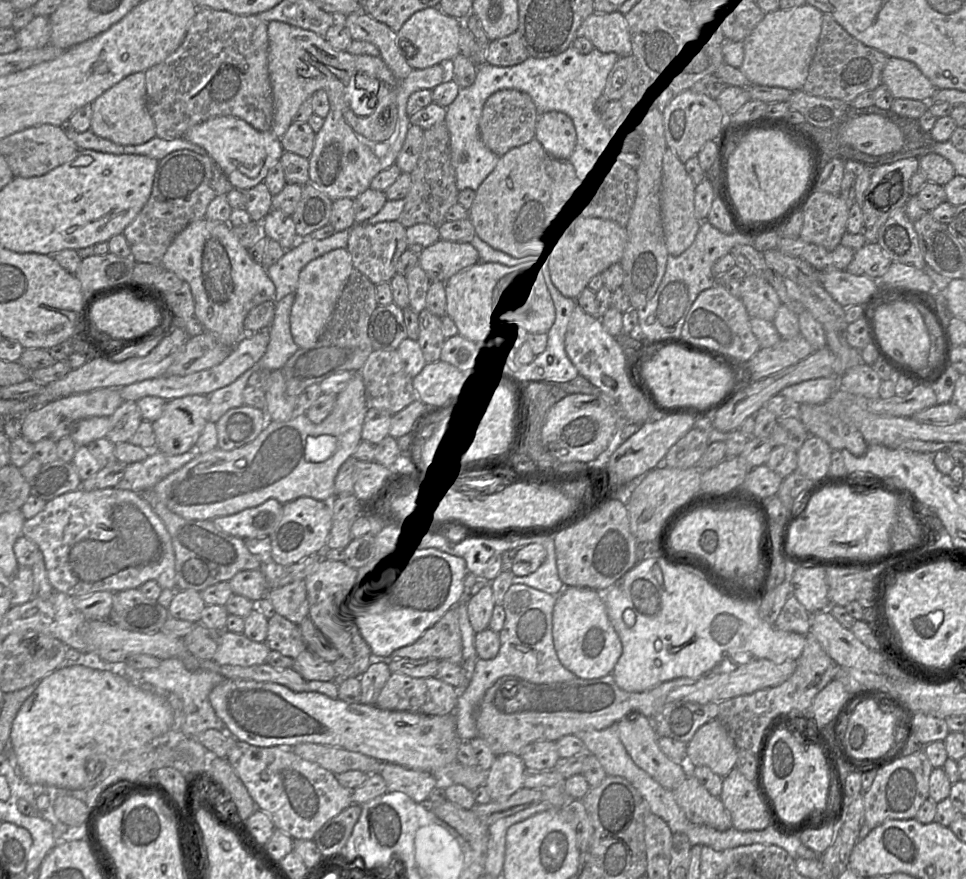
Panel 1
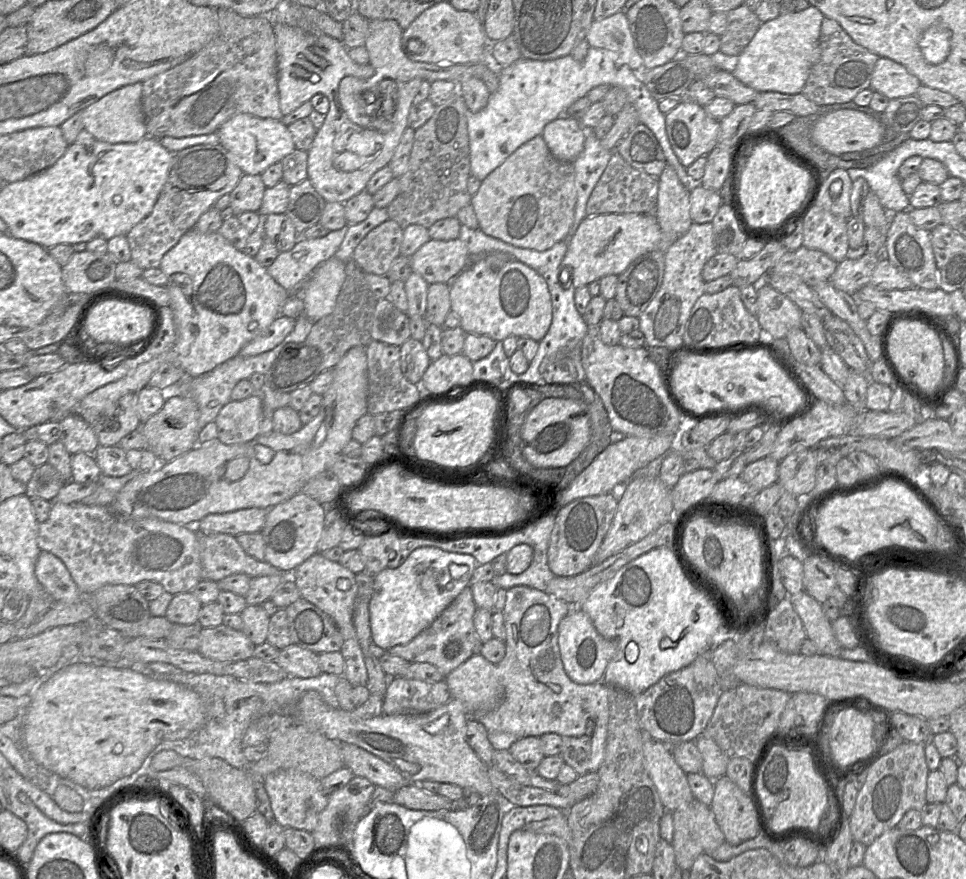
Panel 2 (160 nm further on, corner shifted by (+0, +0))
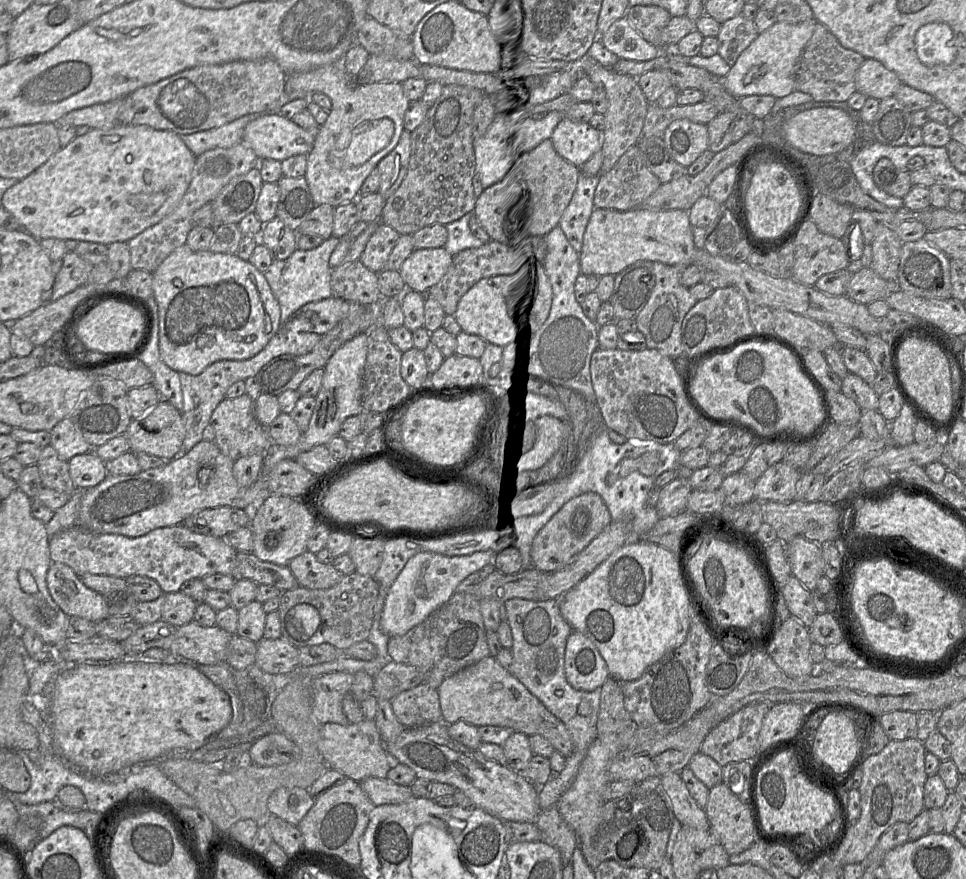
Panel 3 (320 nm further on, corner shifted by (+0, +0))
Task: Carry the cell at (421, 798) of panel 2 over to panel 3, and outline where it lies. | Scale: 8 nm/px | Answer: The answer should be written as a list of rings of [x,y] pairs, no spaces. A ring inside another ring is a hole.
[[[368,777],[360,784],[375,806],[399,804],[414,797],[410,786],[396,784],[387,778]]]

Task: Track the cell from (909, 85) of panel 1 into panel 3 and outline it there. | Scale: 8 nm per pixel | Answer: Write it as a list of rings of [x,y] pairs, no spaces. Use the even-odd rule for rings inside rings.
[[[864,59],[856,73],[856,91],[877,100],[894,96],[901,84],[892,70],[875,59]]]

